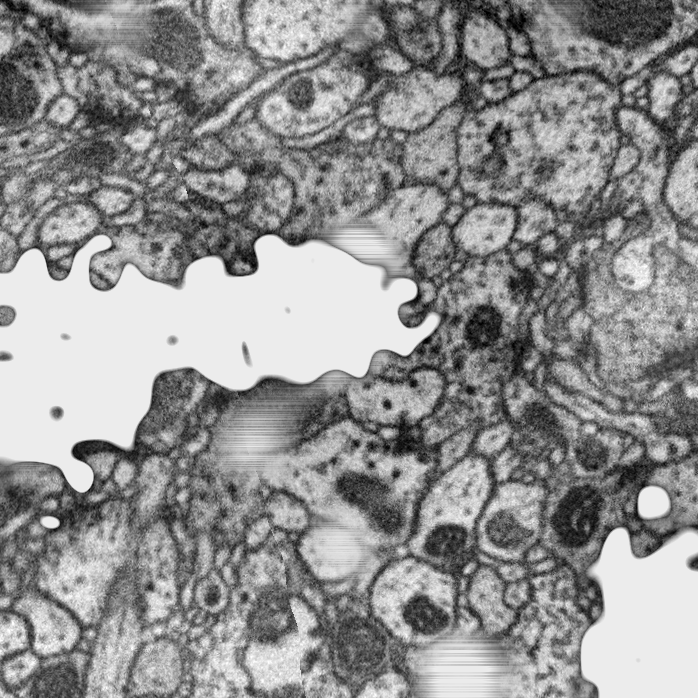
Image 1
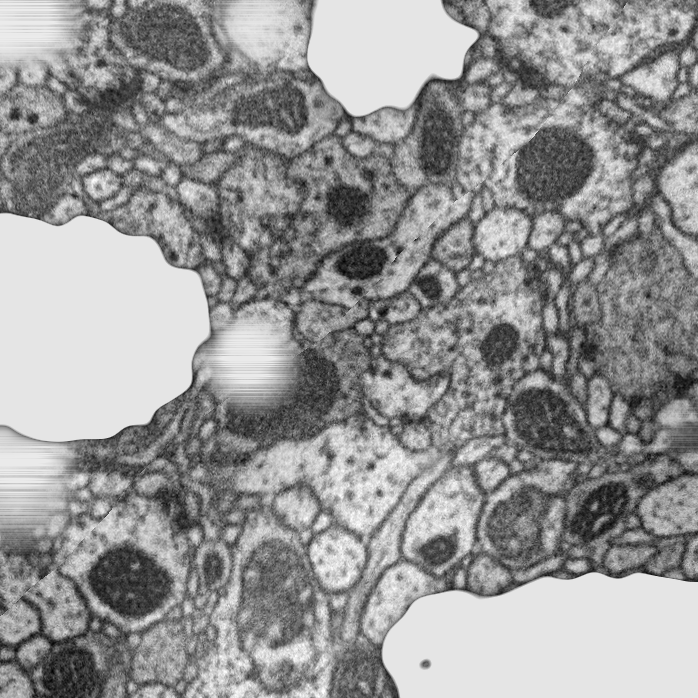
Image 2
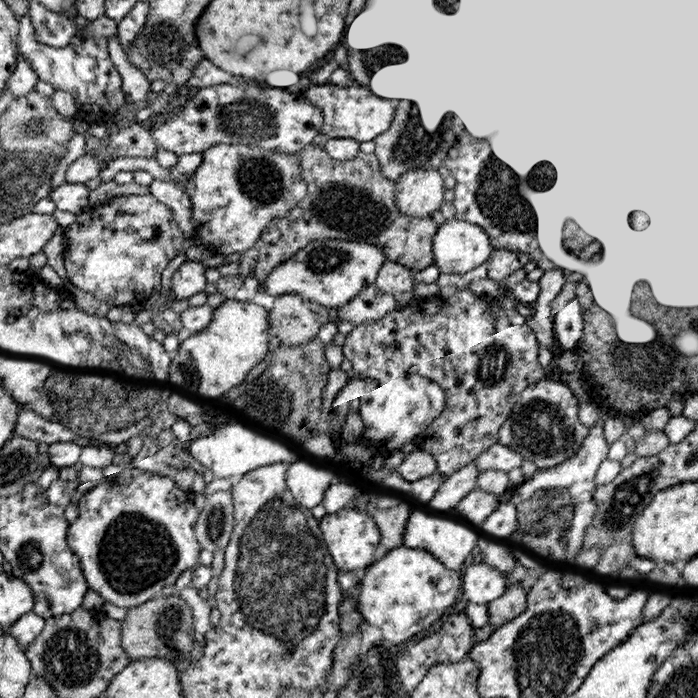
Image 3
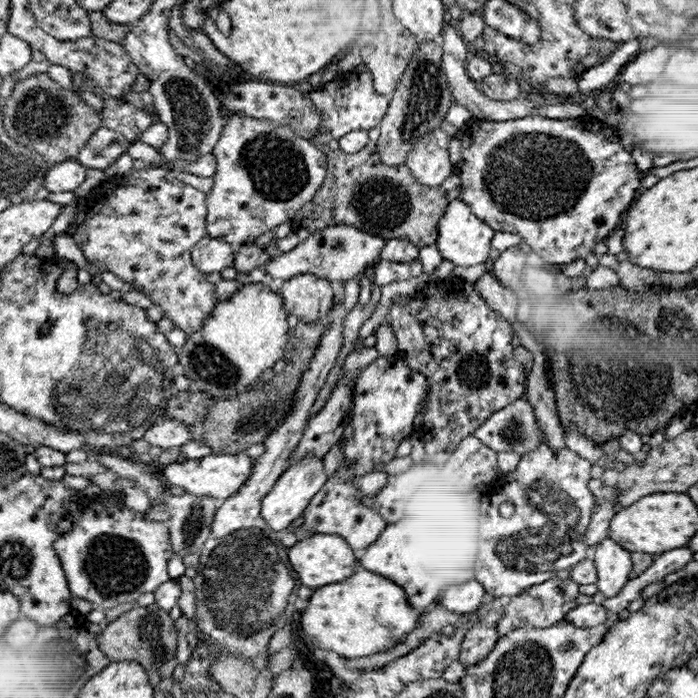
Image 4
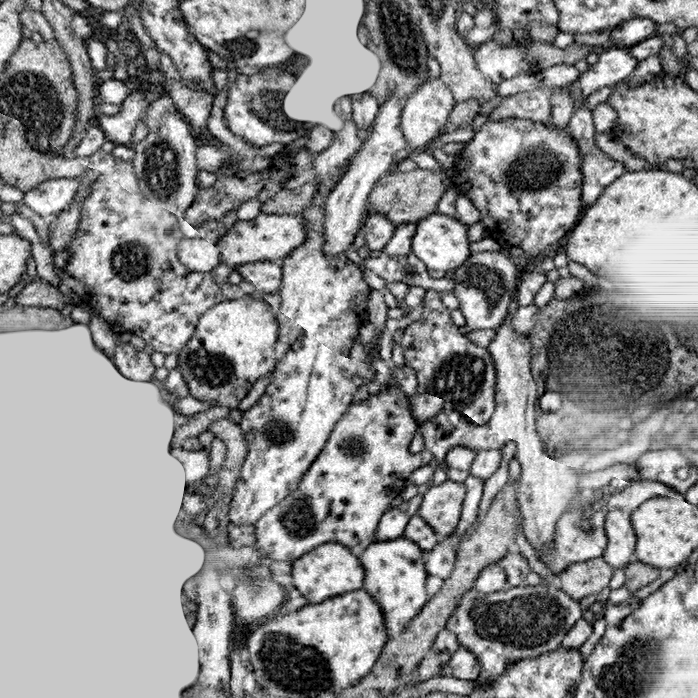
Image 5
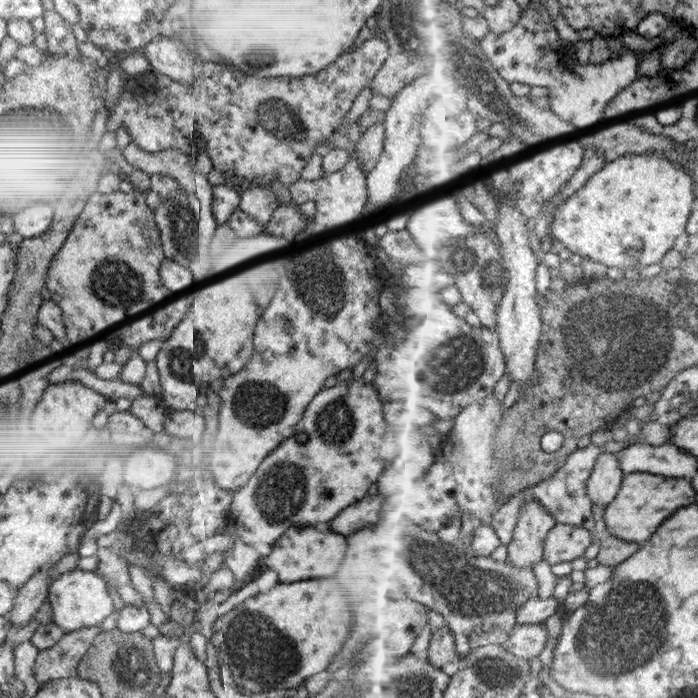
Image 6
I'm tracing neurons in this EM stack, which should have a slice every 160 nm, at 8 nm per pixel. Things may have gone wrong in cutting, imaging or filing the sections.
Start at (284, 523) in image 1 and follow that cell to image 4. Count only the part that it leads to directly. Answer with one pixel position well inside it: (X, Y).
(287, 500)

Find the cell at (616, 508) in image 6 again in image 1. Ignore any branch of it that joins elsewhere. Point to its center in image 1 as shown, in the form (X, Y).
(677, 497)

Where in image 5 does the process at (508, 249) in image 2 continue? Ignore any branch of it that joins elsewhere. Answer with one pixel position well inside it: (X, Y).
(442, 243)

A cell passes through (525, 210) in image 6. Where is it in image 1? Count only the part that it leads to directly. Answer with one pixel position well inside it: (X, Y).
(562, 146)

